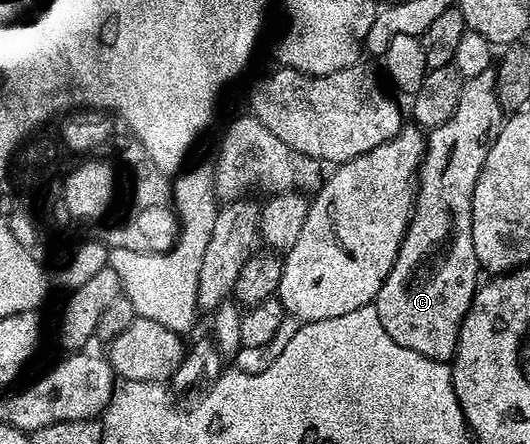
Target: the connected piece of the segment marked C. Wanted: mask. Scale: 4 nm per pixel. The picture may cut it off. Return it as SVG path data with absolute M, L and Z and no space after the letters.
M490 69L474 78L464 79L459 104L451 120L428 131L427 149L419 171L419 189L413 204L413 217L409 220L395 264L377 293L375 305L383 328L387 328L387 334L397 344L403 344L403 348L411 348L411 352L419 352L423 356L434 358L436 362L449 362L456 355L462 326L474 305L474 298L483 278L481 265L475 256L473 197L479 172L483 172L483 164L487 160L487 152L491 152L502 125L503 109L497 97L496 73Z

